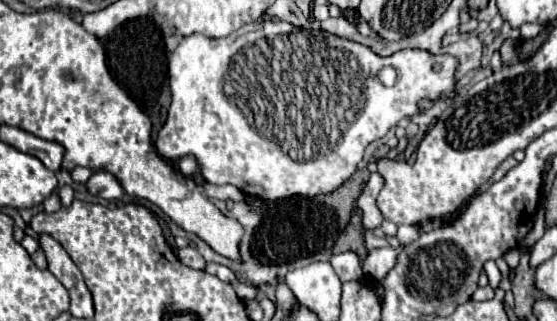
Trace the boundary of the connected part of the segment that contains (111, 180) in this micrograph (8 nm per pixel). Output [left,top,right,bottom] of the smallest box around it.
[85,171,125,199]

